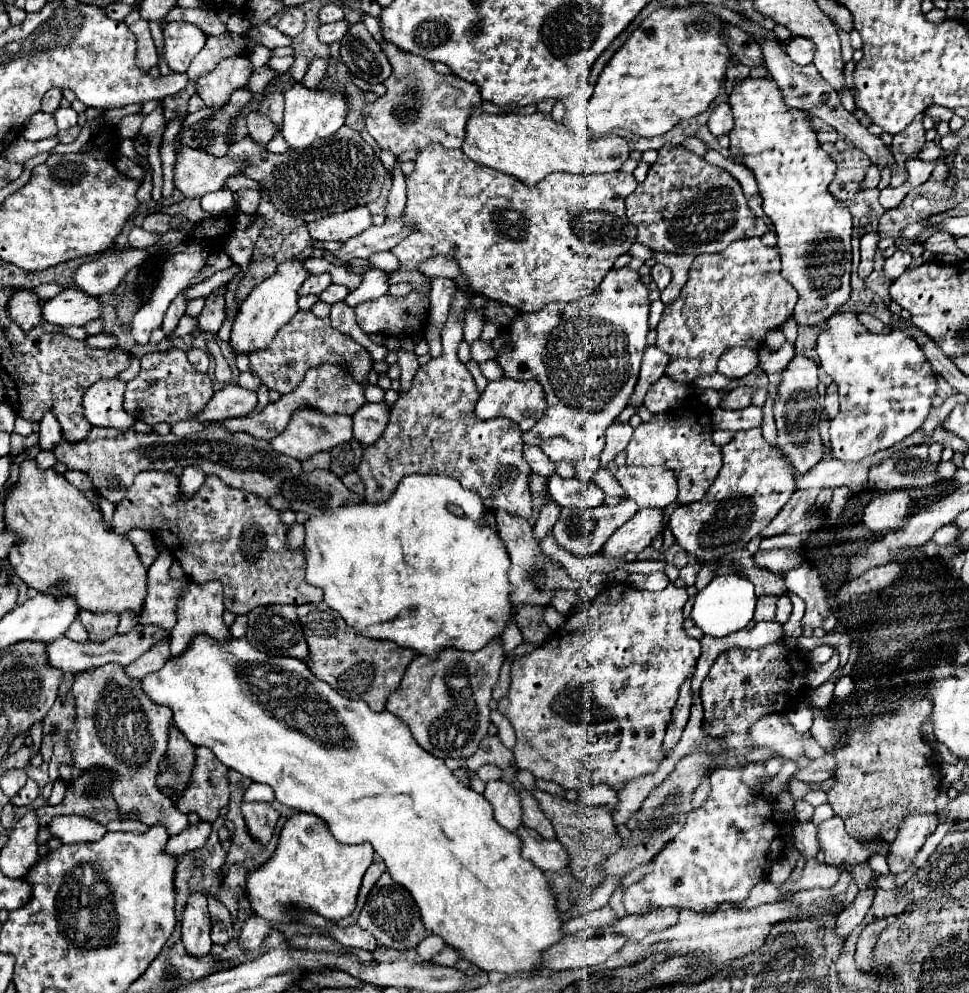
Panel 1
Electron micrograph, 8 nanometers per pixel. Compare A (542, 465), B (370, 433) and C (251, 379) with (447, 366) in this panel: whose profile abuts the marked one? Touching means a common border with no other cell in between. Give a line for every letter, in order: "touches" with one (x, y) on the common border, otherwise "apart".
A: touches (526, 460)
B: touches (382, 433)
C: apart

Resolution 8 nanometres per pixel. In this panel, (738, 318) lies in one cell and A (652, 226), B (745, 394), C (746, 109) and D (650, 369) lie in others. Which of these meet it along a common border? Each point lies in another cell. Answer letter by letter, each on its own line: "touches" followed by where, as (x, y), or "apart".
A: touches (744, 238)
B: apart
C: touches (787, 280)
D: touches (666, 354)

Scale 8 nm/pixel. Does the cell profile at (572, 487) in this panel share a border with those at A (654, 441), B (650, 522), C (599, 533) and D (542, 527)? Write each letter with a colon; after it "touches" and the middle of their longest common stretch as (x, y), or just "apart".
A: apart
B: apart
C: touches (582, 509)
D: touches (555, 502)

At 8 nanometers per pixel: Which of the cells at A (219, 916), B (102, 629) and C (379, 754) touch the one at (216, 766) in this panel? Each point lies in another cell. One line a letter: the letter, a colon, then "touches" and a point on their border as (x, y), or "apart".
A: apart
B: apart
C: touches (214, 755)

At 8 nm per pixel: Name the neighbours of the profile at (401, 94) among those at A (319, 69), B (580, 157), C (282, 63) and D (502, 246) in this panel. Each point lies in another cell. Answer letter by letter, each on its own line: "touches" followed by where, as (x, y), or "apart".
A: apart
B: touches (467, 126)
C: apart
D: touches (441, 145)

